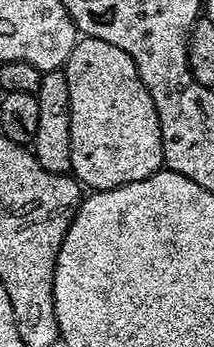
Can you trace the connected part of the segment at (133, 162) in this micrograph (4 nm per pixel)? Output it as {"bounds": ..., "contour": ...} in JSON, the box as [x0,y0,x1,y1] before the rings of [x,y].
{"bounds":[63,36,164,192],"contour":[[[84,36],[77,39],[70,58],[64,63],[63,74],[70,86],[70,162],[71,175],[85,189],[101,192],[107,188],[126,186],[130,182],[142,182],[164,168],[162,130],[158,122],[158,110],[154,110],[154,98],[134,66],[134,58],[102,38]]]}

